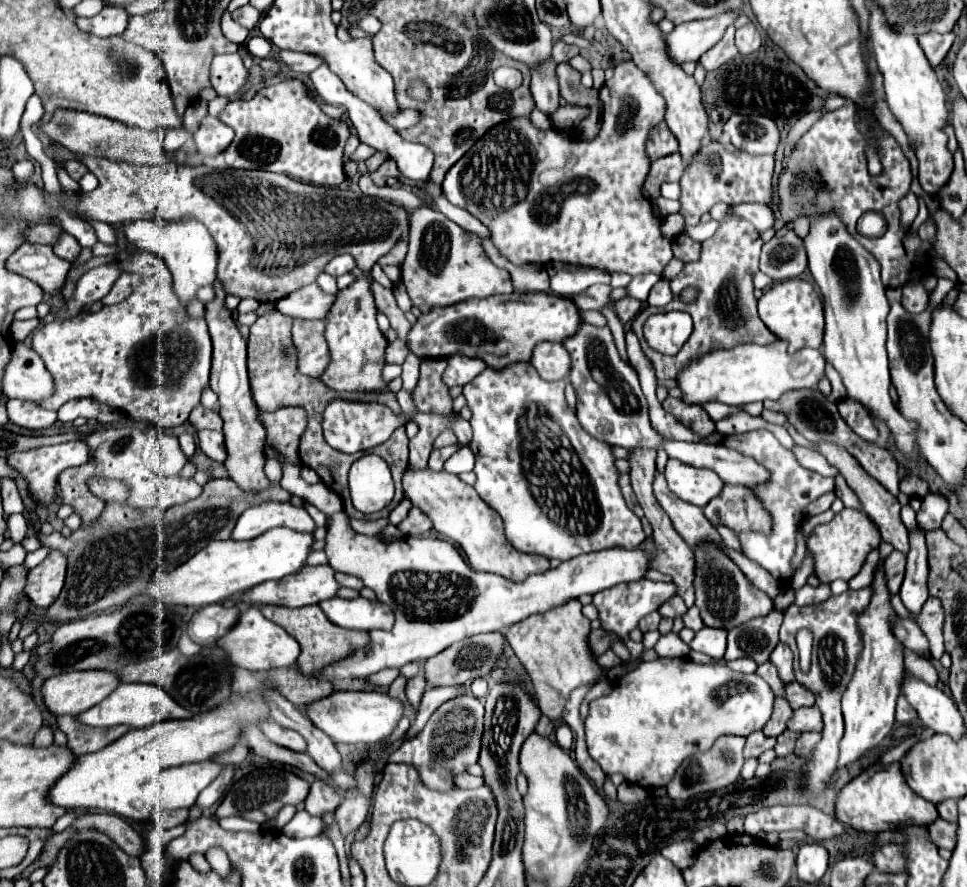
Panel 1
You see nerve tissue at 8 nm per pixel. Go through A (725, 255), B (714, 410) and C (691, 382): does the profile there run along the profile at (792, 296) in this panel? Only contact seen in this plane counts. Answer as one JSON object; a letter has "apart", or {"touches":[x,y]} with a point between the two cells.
{"A":{"touches":[763,322]},"B":"apart","C":{"touches":[798,349]}}

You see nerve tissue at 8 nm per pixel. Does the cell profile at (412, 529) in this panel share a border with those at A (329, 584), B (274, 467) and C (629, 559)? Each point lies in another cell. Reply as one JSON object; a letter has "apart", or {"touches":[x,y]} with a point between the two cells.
{"A":"apart","B":"apart","C":{"touches":[421,535]}}

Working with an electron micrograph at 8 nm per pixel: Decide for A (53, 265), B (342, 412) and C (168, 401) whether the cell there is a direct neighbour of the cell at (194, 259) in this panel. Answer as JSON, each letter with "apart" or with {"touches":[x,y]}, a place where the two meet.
{"A":"apart","B":"apart","C":{"touches":[168,270]}}

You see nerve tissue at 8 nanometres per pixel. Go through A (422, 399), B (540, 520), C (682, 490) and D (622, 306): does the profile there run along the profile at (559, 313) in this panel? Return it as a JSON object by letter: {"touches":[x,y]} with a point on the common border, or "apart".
{"A":{"touches":[433,358]},"B":{"touches":[508,365]},"C":"apart","D":"apart"}

